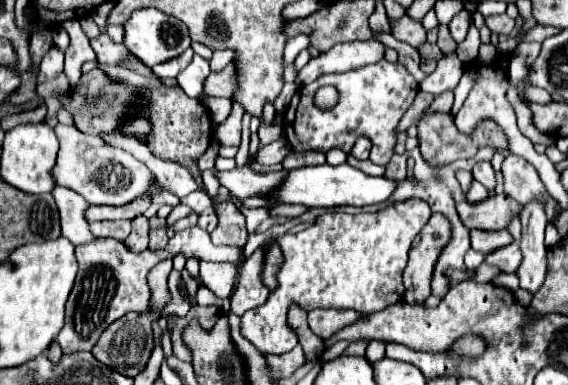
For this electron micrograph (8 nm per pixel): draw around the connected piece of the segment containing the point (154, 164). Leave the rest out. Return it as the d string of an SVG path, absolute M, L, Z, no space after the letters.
M99 134L107 144L117 146L127 150L129 154L133 154L137 160L141 160L153 174L155 178L159 178L159 184L167 190L173 192L177 198L185 198L187 194L191 194L193 190L197 190L197 184L191 176L191 172L175 162L165 162L157 156L151 154L151 150L137 142L135 138L125 138L125 136L113 136L113 134Z

